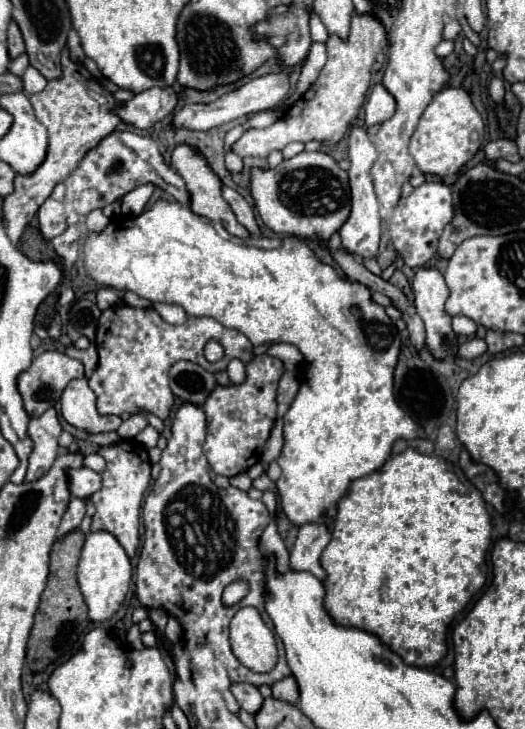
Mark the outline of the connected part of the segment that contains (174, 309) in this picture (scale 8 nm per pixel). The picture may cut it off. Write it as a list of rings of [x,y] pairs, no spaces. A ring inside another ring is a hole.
[[[154,303],[154,309],[160,313],[160,317],[166,321],[166,323],[182,323],[184,321],[184,309],[178,307],[178,305],[166,305],[166,303]]]

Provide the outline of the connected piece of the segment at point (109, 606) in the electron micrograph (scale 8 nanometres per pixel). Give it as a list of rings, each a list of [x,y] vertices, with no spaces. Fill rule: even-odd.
[[[106,531],[88,533],[78,561],[78,585],[88,605],[88,615],[92,621],[110,619],[118,611],[128,593],[130,579],[132,579],[132,565],[118,539]]]

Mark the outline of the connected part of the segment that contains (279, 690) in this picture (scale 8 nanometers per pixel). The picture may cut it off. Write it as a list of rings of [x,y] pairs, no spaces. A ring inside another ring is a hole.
[[[290,675],[290,677],[284,677],[282,681],[274,683],[272,685],[272,697],[294,705],[298,701],[298,685],[296,685],[296,679]]]

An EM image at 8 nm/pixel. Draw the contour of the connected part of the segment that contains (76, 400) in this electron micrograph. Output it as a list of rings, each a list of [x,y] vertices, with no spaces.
[[[74,379],[62,393],[60,399],[62,417],[88,433],[108,433],[116,431],[122,423],[116,415],[100,415],[96,409],[94,391],[88,387],[88,379]]]

